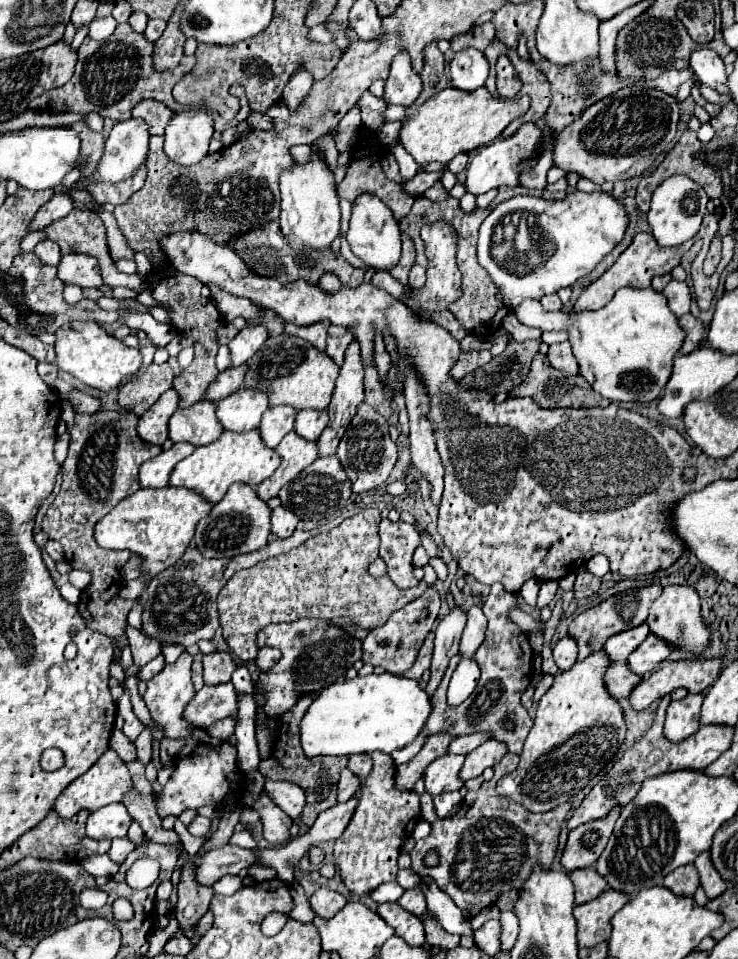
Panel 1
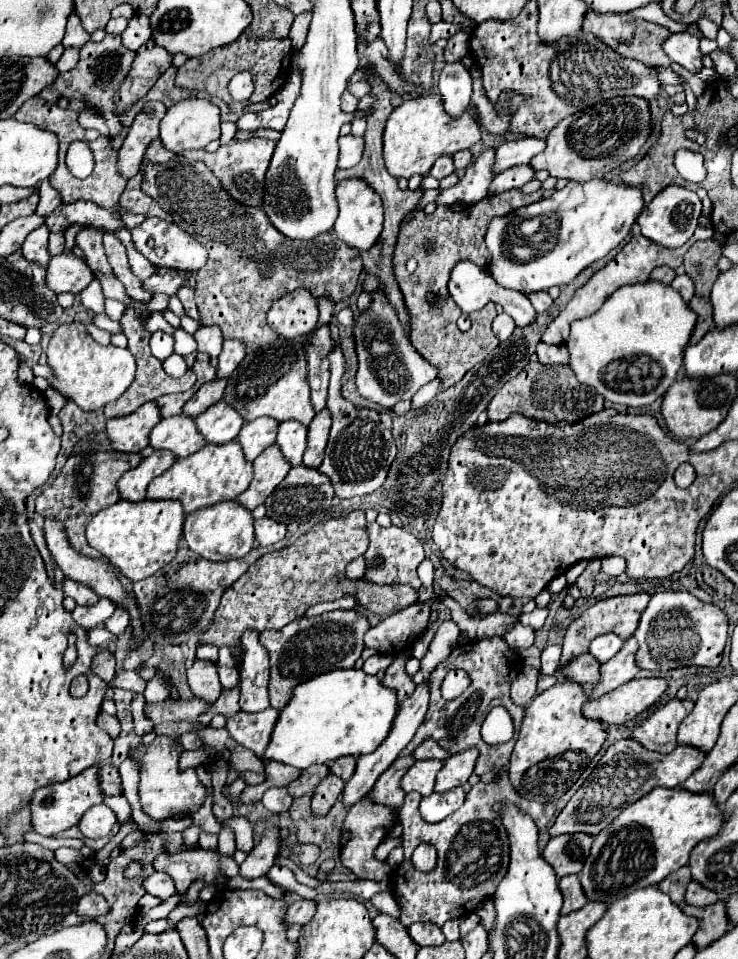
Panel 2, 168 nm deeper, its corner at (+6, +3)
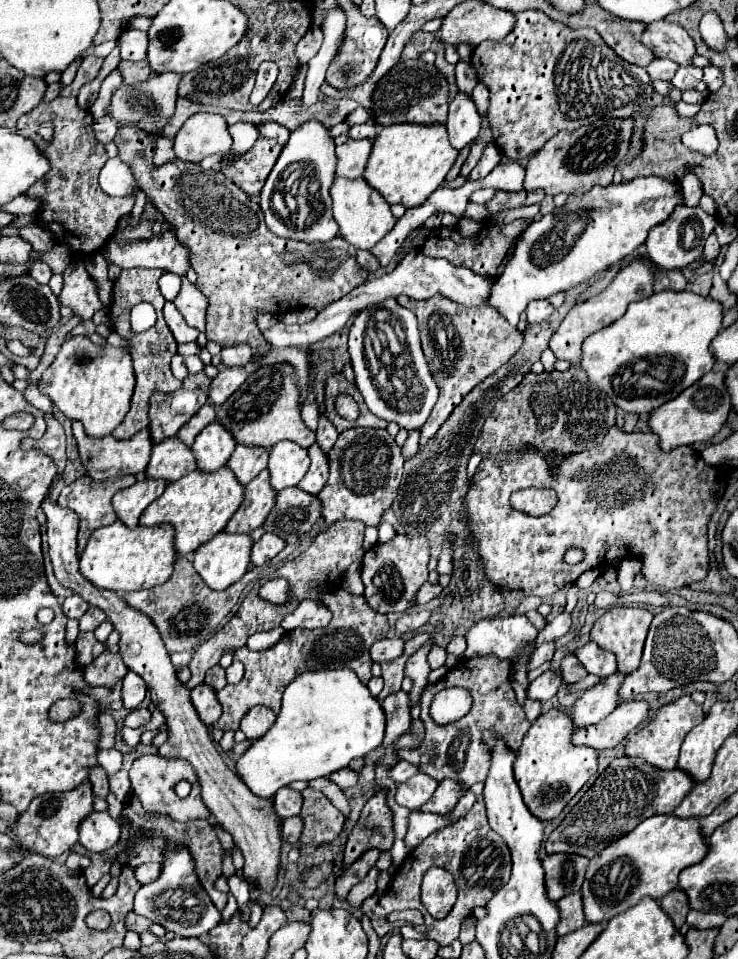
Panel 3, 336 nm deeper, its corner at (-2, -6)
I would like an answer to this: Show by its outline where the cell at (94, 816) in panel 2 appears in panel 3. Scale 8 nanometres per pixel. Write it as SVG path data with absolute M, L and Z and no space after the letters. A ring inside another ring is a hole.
M92 812L78 828L78 842L92 854L106 852L120 838L120 824L108 812Z

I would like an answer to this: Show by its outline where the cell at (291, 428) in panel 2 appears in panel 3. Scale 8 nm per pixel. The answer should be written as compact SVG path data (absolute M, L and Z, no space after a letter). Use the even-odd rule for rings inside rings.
M278 442L268 454L268 472L272 490L280 492L288 486L296 486L308 472L310 458L308 450L296 446L294 442Z

